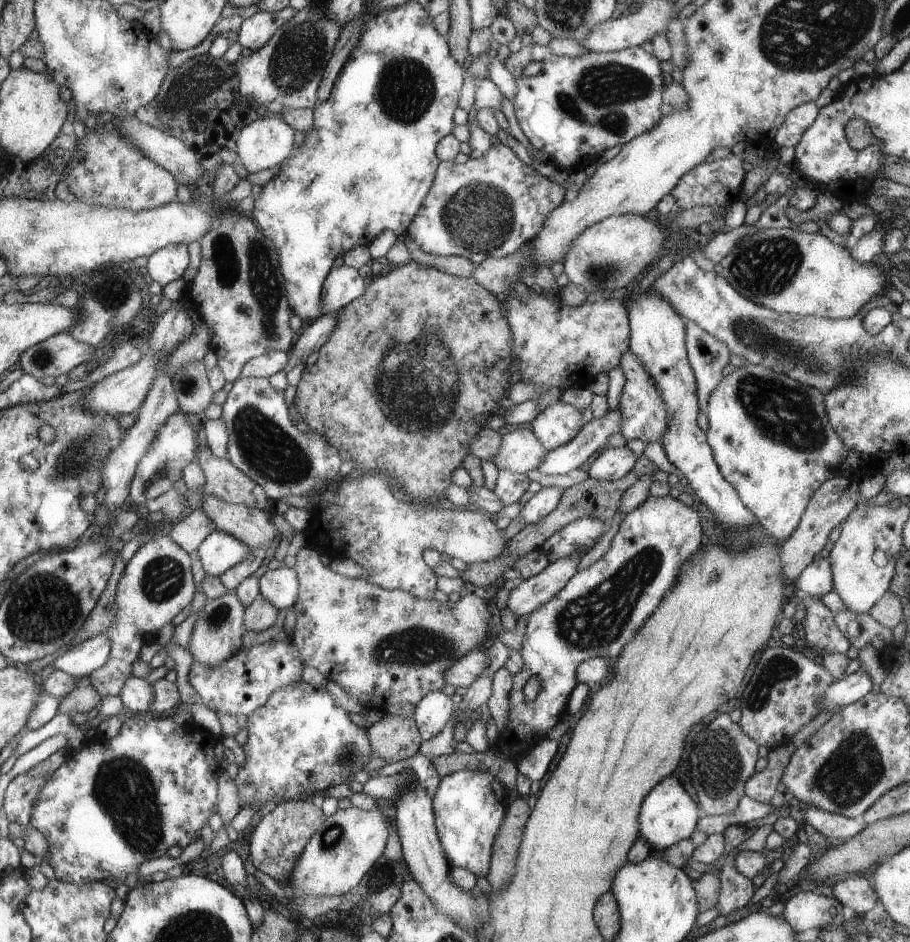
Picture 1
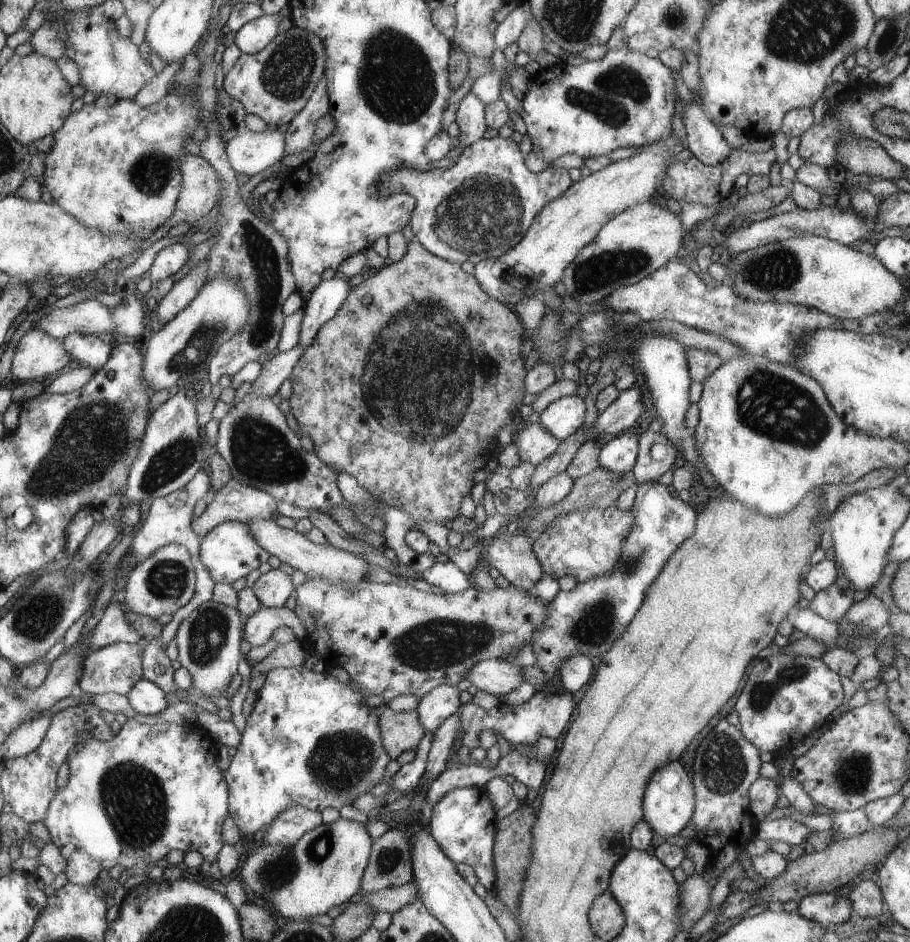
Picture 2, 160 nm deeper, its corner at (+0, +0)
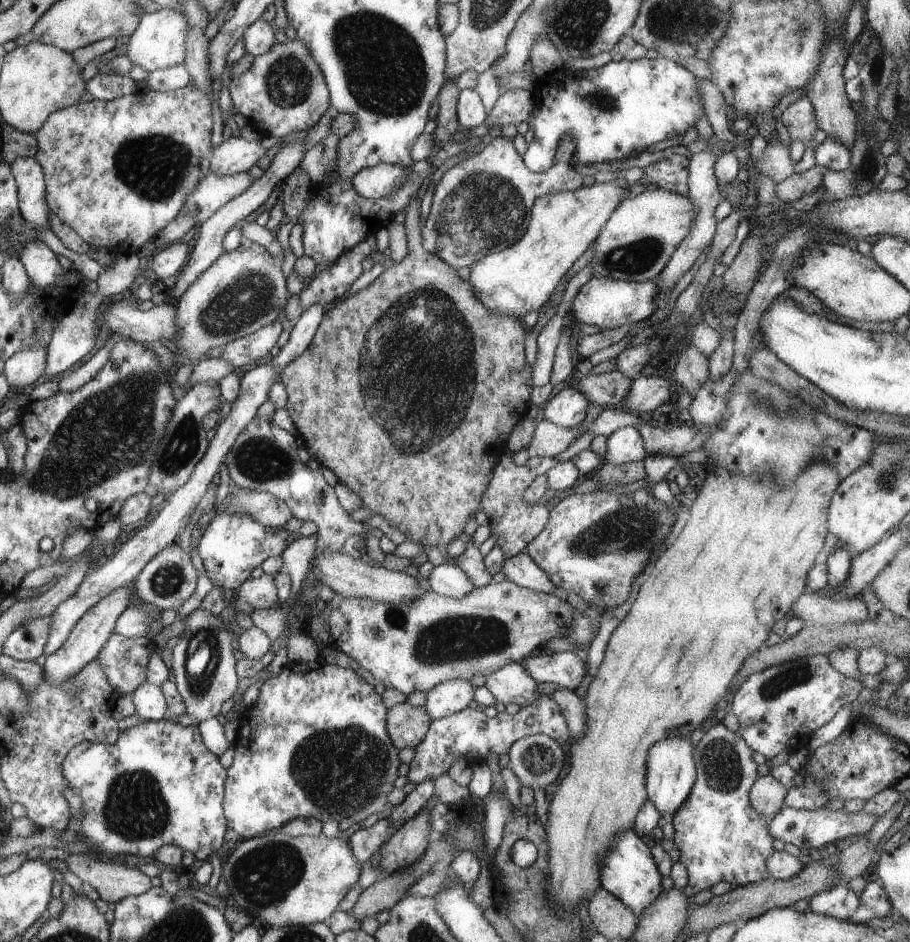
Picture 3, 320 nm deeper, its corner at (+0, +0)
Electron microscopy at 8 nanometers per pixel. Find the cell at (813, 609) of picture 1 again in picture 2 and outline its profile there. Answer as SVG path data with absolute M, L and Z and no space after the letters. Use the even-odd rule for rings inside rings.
M838 563L836 566L839 570L836 580L827 589L815 593L810 601L810 609L833 623L843 617L853 605L855 592L853 584L845 577L843 568Z

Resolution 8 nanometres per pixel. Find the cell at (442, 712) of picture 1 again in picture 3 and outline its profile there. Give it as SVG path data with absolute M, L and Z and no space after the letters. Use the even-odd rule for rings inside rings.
M469 680L445 681L427 692L427 701L423 707L433 720L450 716L468 707L474 700L475 689Z

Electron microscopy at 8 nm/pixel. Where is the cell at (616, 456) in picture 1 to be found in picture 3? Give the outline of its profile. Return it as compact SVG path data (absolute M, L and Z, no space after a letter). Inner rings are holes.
M634 426L617 429L607 440L607 451L603 455L606 463L621 465L627 462L644 460L647 450L642 435Z

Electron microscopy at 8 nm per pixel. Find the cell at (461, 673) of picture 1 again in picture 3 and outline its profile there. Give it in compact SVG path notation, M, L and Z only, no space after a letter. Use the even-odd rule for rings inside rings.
M520 663L507 664L486 678L484 686L498 702L518 704L520 708L524 708L542 696L538 690L538 682Z

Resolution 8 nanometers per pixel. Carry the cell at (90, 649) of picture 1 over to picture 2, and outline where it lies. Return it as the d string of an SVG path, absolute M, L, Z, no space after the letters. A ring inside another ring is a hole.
M118 602L110 603L101 616L99 623L93 629L90 636L89 652L115 642L134 642L146 646L140 634L128 619L125 612L120 609Z

